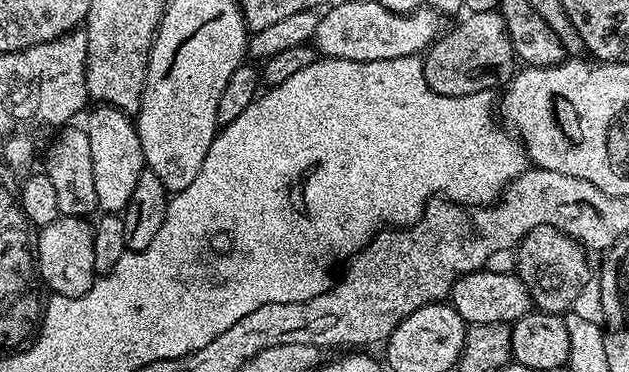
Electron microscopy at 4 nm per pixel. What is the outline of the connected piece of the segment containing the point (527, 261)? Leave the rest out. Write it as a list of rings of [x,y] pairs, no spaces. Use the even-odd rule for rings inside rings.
[[[549,225],[534,227],[523,238],[523,242],[517,248],[517,274],[520,281],[529,289],[532,304],[540,312],[563,315],[572,310],[581,289],[593,276],[587,255],[589,256],[588,248],[583,244],[577,242],[571,235]]]

